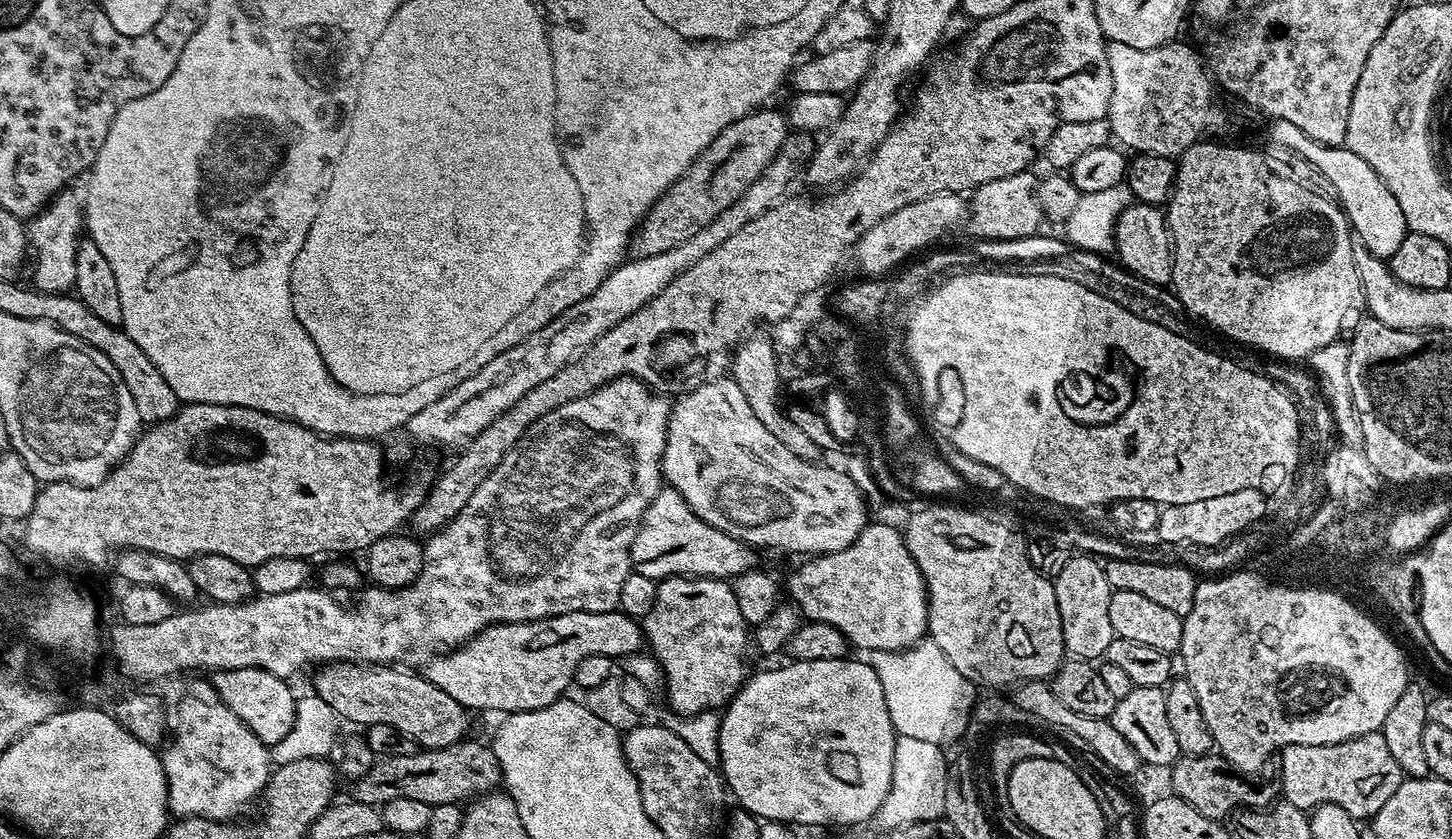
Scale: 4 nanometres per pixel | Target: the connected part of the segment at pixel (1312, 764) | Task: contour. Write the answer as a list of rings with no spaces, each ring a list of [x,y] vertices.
[[[1383,731],[1371,732],[1359,736],[1356,740],[1347,740],[1326,746],[1286,746],[1278,753],[1280,760],[1280,784],[1282,796],[1287,803],[1305,810],[1311,810],[1323,804],[1337,804],[1342,806],[1358,822],[1367,821],[1376,816],[1382,806],[1386,806],[1388,799],[1402,786],[1405,774],[1402,766],[1398,766],[1394,754],[1390,754],[1390,746],[1386,746]]]

